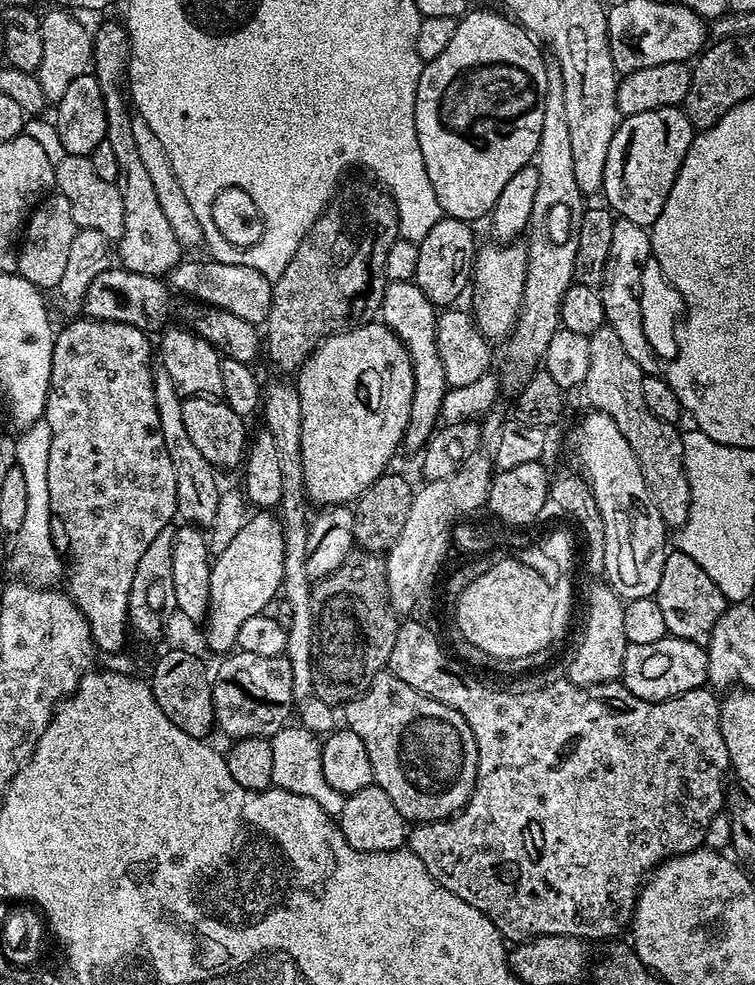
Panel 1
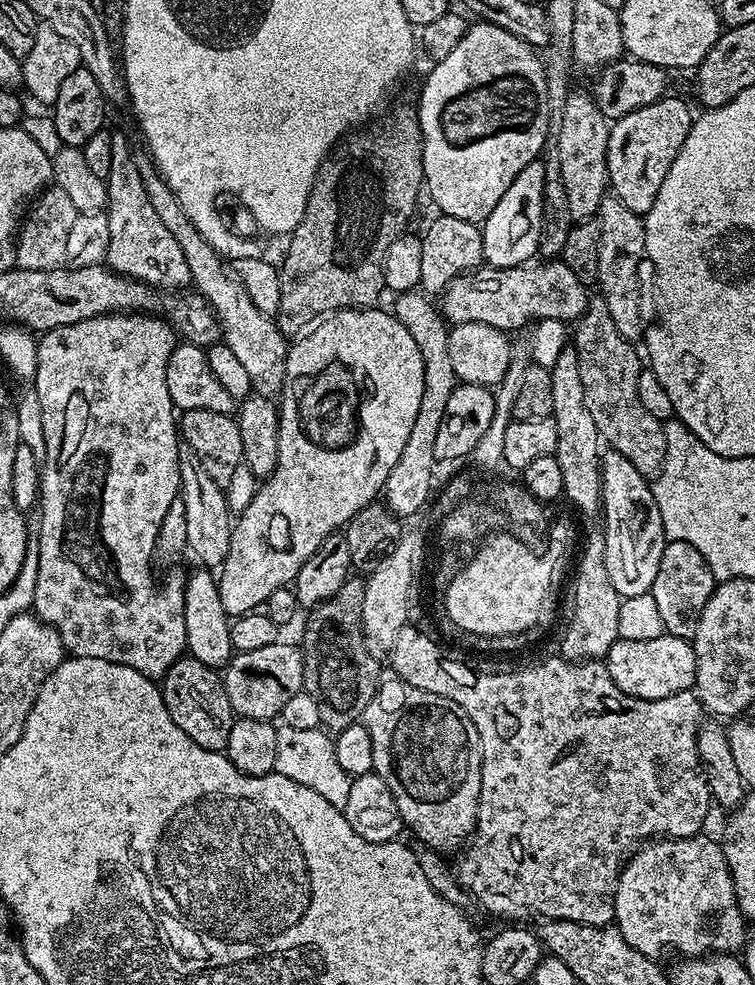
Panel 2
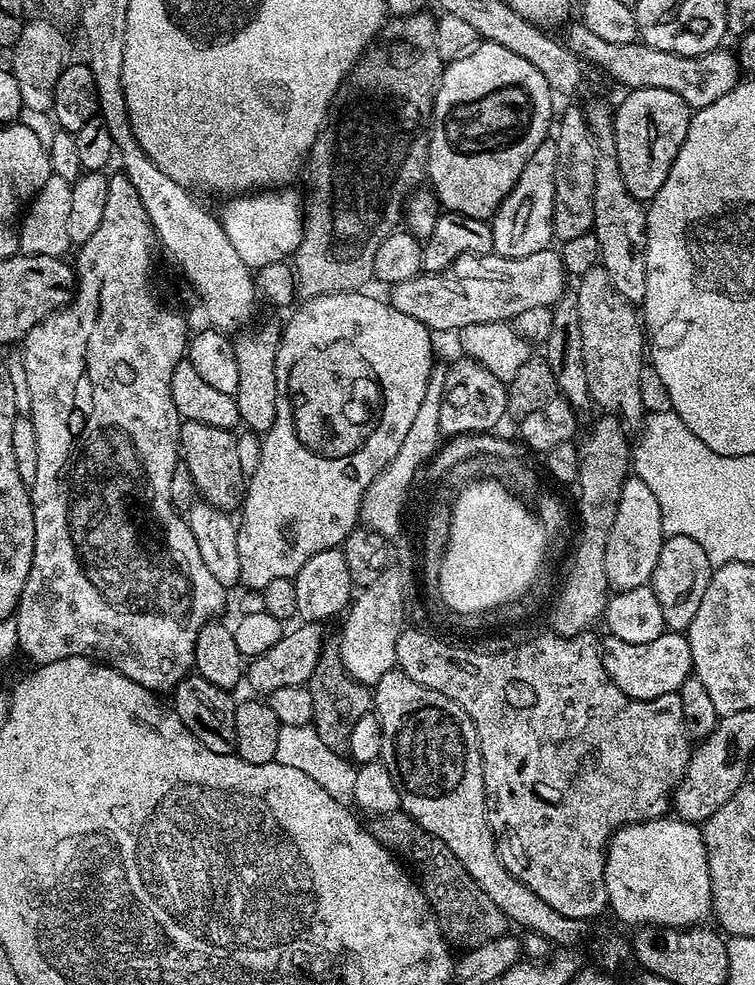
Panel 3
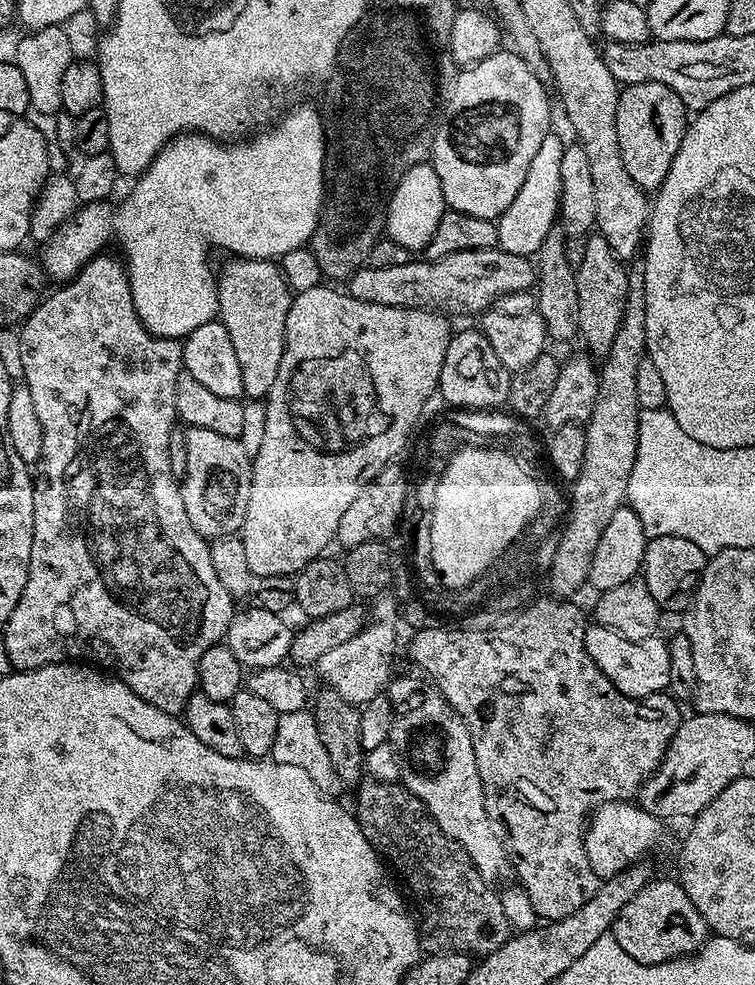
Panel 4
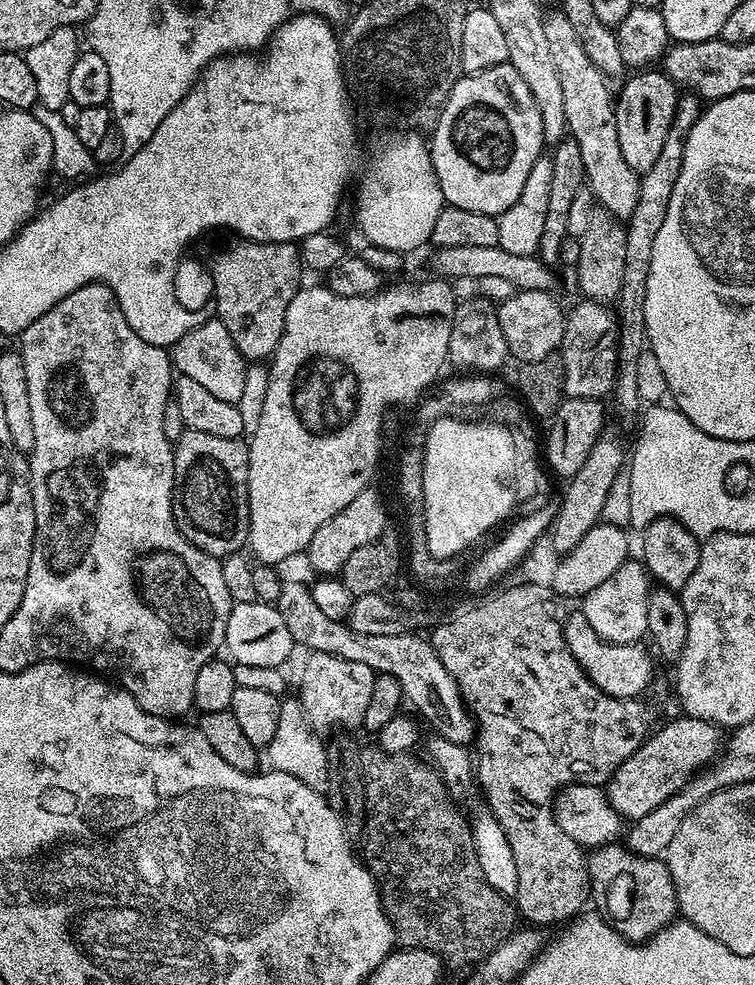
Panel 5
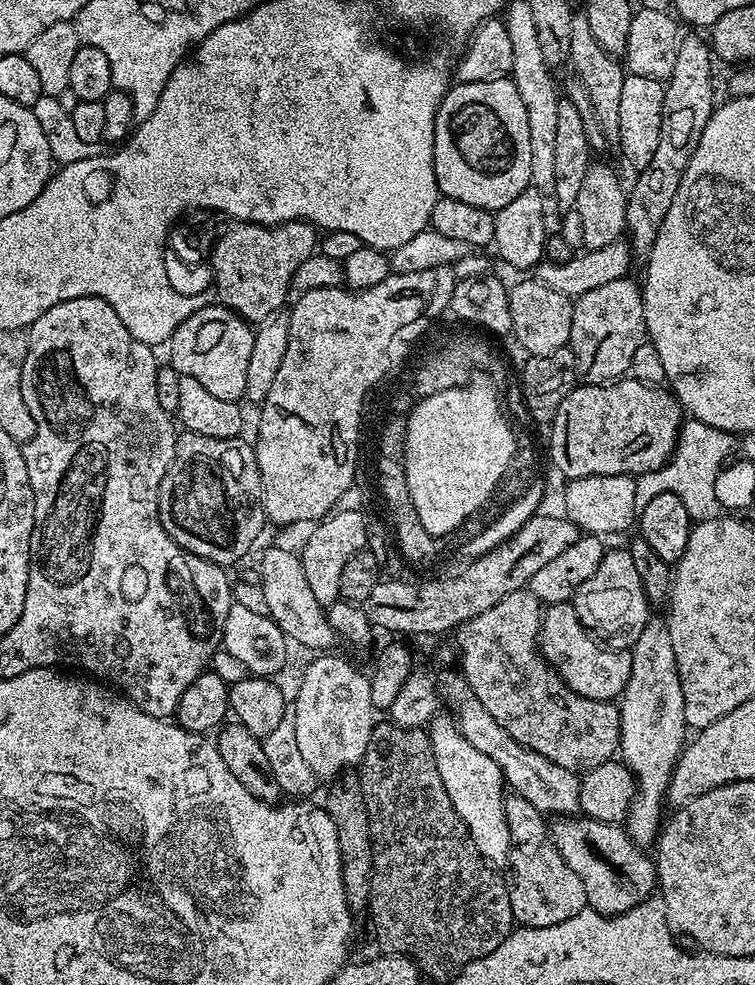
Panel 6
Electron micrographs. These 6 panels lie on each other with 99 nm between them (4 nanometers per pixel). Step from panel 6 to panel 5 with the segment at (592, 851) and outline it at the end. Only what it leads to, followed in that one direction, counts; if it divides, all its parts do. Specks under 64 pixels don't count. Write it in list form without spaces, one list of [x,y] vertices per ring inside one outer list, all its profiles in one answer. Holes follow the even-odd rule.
[[[617,842],[593,851],[587,857],[587,862],[591,895],[598,903],[604,904],[608,911],[607,919],[615,922],[619,936],[624,936],[634,944],[643,944],[677,919],[674,882],[663,859],[638,856],[623,843]]]

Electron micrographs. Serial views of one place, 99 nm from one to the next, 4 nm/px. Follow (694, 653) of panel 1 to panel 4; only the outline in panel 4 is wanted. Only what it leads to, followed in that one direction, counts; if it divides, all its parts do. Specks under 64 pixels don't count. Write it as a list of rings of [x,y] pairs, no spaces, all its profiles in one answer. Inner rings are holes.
[[[592,622],[584,629],[584,650],[590,654],[594,666],[610,678],[619,692],[635,700],[645,700],[665,691],[670,685],[670,650],[668,640],[657,634],[645,640],[627,640],[614,630]]]

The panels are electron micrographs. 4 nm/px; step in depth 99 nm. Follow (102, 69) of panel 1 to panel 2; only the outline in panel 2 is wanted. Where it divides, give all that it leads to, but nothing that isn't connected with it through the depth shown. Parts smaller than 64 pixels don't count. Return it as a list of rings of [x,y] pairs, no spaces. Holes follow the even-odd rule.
[[[119,134],[113,135],[110,150],[110,174],[106,181],[108,203],[106,215],[110,226],[110,244],[106,264],[120,276],[130,276],[141,280],[157,290],[184,290],[192,284],[190,268],[186,266],[186,256],[178,246],[178,240],[166,230],[162,218],[150,203],[150,194],[142,186],[140,171],[132,148]]]

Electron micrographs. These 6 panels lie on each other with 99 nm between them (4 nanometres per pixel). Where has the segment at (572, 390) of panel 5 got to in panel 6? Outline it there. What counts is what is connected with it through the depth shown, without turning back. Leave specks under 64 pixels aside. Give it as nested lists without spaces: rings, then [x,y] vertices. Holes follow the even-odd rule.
[[[632,278],[606,282],[575,297],[572,305],[570,338],[567,347],[576,359],[576,375],[586,384],[611,384],[629,375],[634,350],[646,343],[648,327],[644,321],[644,294]]]

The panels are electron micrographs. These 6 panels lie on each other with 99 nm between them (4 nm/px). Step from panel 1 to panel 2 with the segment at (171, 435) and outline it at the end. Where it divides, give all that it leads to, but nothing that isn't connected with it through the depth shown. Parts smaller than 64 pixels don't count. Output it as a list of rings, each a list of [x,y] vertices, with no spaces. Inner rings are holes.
[[[185,443],[180,445],[180,495],[178,499],[182,502],[182,506],[186,506],[187,551],[191,554],[193,552],[200,559],[197,561],[203,567],[209,570],[219,569],[230,550],[230,534],[232,533],[234,516],[228,510],[228,503],[224,497],[224,489],[221,484],[214,482],[214,478],[210,478],[210,474],[206,474],[206,470],[202,470],[202,462],[198,462],[194,450],[190,450],[190,446]]]

